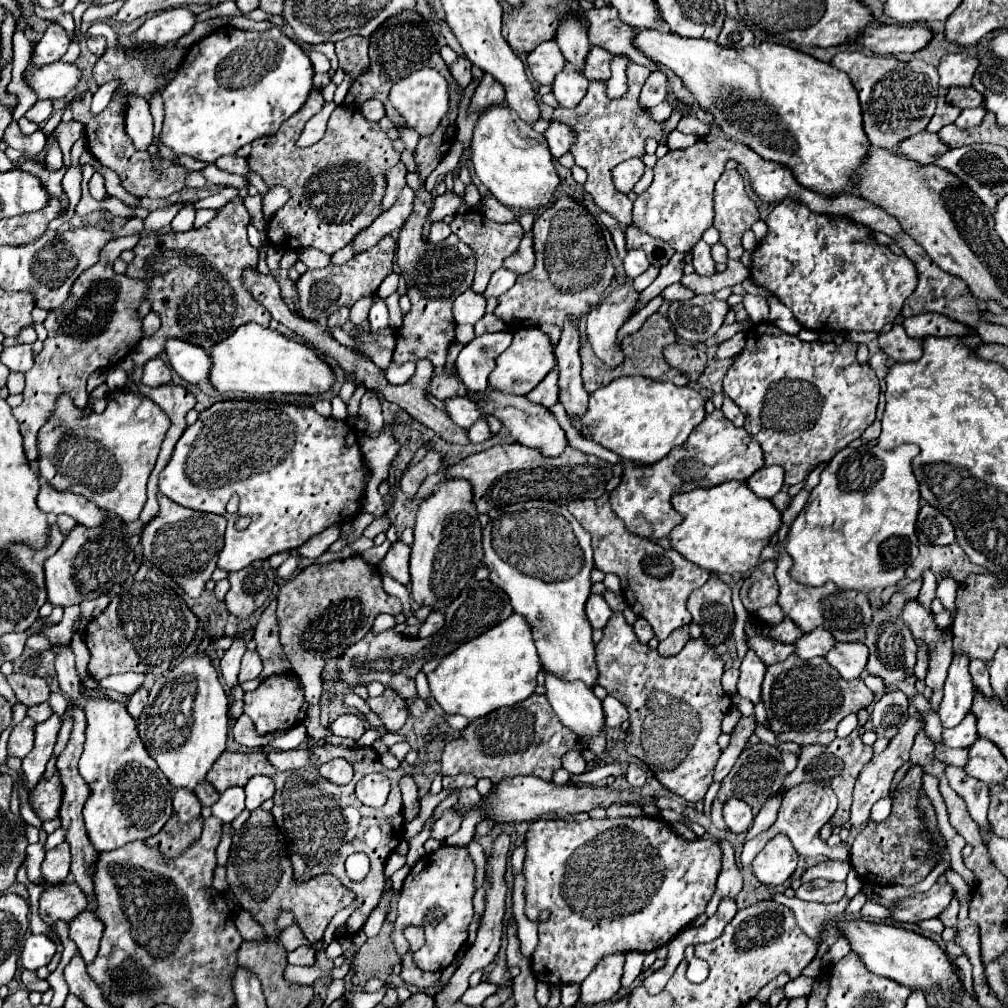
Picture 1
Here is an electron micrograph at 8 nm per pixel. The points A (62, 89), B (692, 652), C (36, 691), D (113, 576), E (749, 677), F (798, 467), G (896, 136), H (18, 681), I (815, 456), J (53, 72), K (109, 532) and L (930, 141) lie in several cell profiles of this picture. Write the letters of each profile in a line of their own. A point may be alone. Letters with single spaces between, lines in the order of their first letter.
A J
B
C H
D K
E
F I
G
L

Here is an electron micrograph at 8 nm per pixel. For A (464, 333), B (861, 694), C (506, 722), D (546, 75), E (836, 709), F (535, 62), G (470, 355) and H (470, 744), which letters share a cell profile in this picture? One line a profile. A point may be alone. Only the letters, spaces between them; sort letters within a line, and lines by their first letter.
A
B E
C H
D F
G

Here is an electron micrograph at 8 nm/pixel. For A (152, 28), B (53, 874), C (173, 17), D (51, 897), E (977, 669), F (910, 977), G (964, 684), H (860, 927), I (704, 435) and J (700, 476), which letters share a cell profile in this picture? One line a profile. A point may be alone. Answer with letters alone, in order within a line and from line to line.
A C
B
D
E
F H
G
I J

